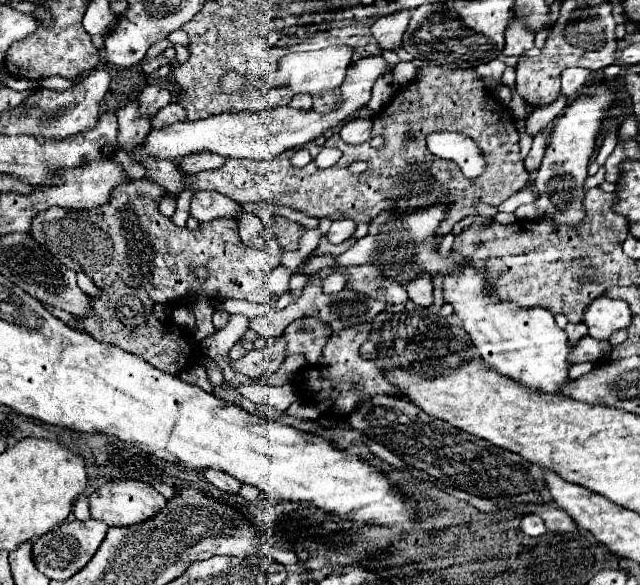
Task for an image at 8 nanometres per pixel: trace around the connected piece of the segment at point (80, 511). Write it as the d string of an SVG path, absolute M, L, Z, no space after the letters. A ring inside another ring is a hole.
M80 497L73 507L76 519L85 521L90 518L89 501L87 497Z

